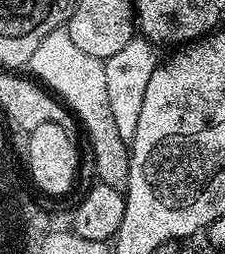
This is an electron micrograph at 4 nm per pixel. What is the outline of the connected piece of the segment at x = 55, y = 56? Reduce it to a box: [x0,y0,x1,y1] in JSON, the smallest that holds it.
[27,26,130,189]

